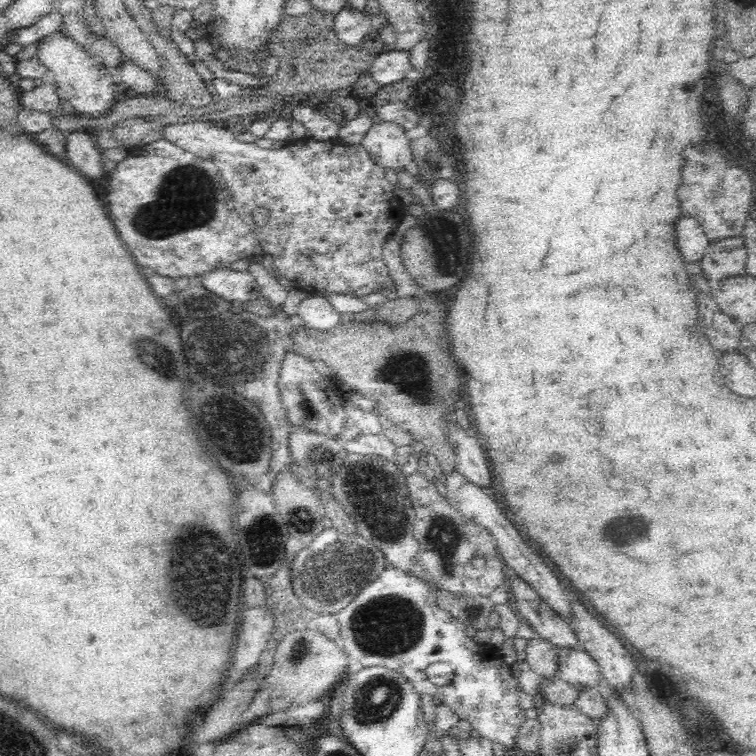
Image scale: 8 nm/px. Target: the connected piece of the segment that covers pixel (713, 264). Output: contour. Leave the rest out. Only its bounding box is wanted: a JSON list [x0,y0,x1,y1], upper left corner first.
[702,235,747,288]

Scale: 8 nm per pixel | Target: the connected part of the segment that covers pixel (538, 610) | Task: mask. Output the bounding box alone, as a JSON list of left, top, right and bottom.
[507,571,579,647]

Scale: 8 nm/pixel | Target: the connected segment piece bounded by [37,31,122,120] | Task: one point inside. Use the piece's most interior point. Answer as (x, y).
(90, 87)

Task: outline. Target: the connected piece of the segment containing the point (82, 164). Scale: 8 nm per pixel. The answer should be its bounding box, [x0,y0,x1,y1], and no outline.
[64,131,110,180]

